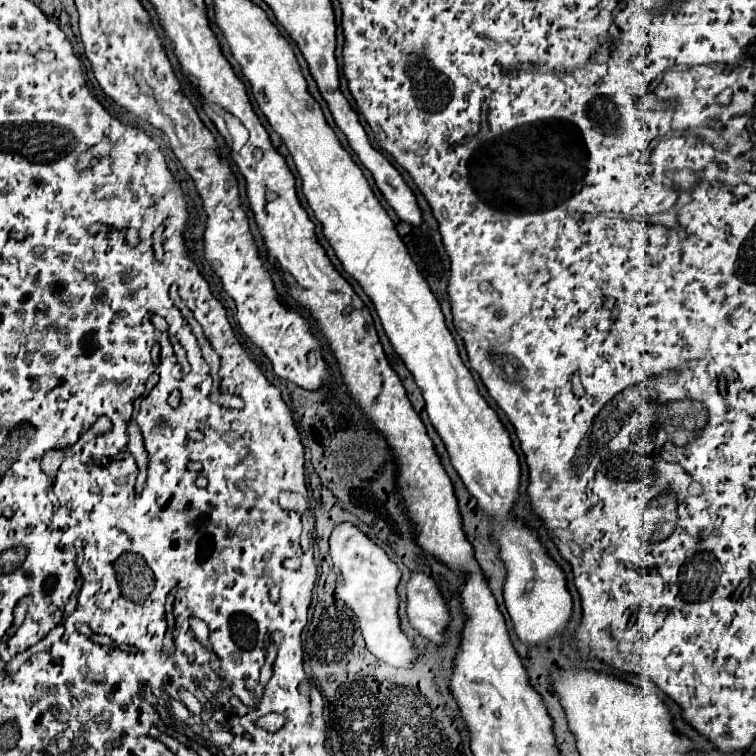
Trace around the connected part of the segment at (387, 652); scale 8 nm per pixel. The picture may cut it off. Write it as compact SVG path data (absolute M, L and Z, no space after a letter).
M349 521L335 525L329 543L333 571L337 575L337 597L343 599L357 615L367 649L393 667L409 667L417 653L413 651L413 641L399 627L397 583L401 573L397 565L379 545L375 545L357 525Z

